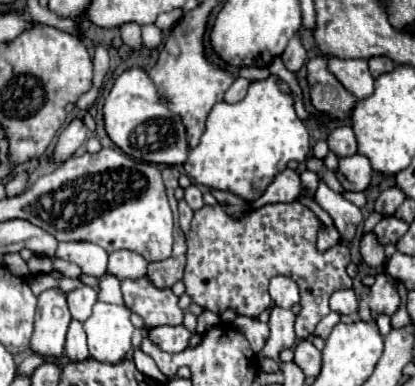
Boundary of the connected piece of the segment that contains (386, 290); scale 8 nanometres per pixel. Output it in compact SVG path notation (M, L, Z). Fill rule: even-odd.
M383 271L375 277L375 283L371 285L369 307L375 313L387 313L387 315L393 315L399 307L399 295L395 291L395 285Z

